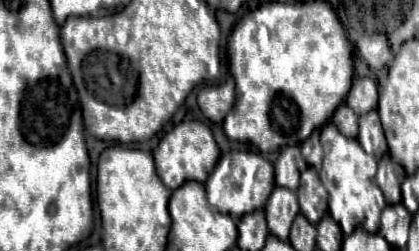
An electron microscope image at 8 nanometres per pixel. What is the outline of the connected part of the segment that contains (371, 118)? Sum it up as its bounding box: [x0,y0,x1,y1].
[357,110,387,158]

